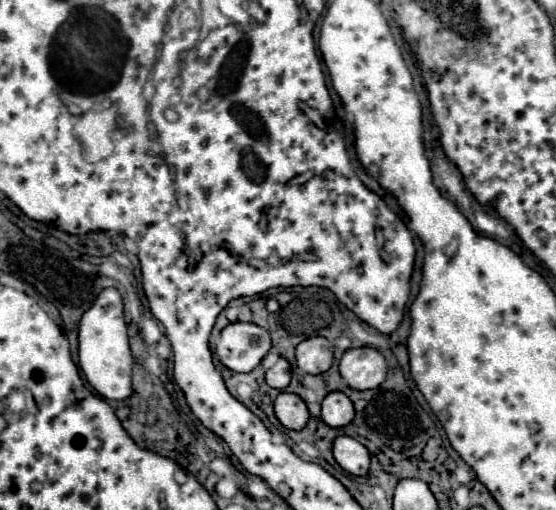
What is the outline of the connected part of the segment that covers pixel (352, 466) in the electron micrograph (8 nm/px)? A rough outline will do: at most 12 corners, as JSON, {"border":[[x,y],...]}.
{"border":[[350,436],[334,440],[332,454],[348,474],[366,476],[370,454]]}

